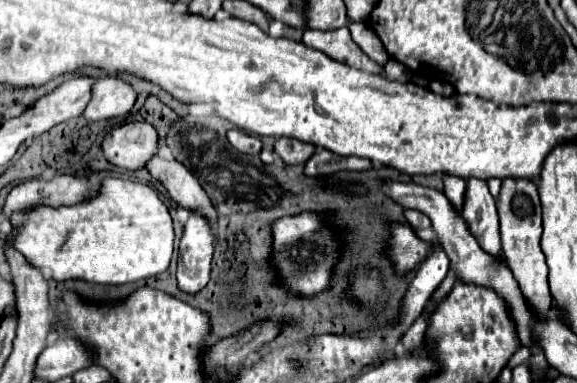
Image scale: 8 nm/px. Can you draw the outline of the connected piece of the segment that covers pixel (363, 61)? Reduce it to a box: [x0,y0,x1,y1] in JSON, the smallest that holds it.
[303,28,383,74]

